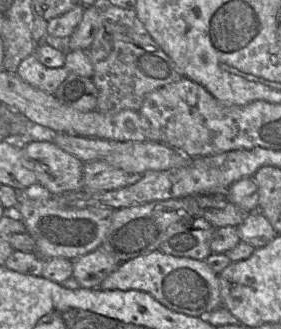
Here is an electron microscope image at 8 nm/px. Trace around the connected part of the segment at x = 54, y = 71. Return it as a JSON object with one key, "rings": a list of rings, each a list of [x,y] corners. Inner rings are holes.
{"rings":[[[34,54],[21,61],[16,71],[23,81],[52,95],[69,73],[64,67],[48,68],[44,66]]]}

